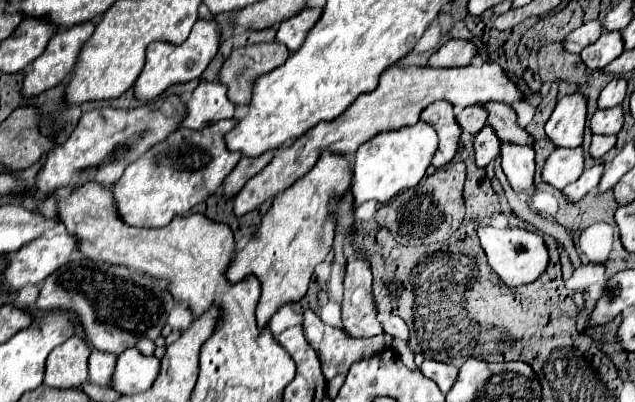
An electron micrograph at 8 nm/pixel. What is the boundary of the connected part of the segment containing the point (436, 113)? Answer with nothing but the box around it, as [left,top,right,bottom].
[421,101,461,169]

